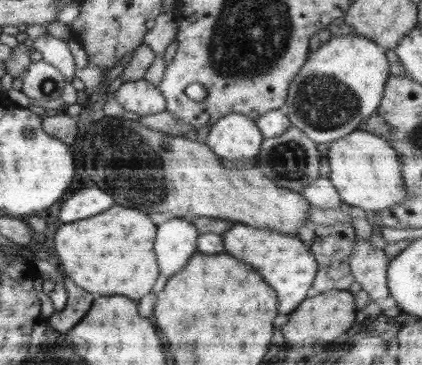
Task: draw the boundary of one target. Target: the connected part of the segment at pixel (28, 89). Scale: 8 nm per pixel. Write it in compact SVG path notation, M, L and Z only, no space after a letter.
M40 60L33 62L26 70L27 75L22 76L21 88L25 95L29 95L33 99L41 99L41 101L59 99L66 79L57 67Z

